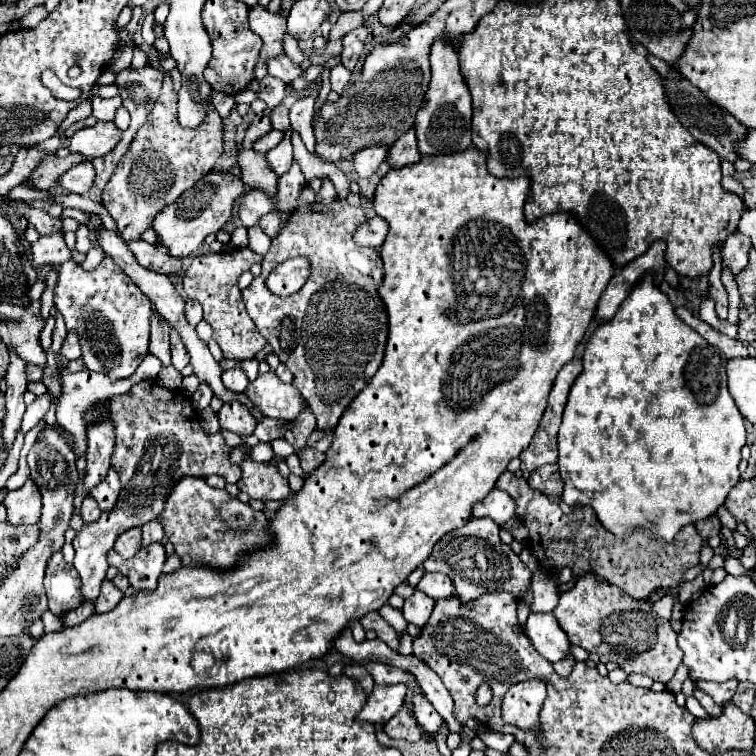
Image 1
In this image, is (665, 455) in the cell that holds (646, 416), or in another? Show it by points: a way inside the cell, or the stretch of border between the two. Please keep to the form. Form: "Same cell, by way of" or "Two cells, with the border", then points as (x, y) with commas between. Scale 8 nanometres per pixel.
Same cell, by way of (660, 431)

